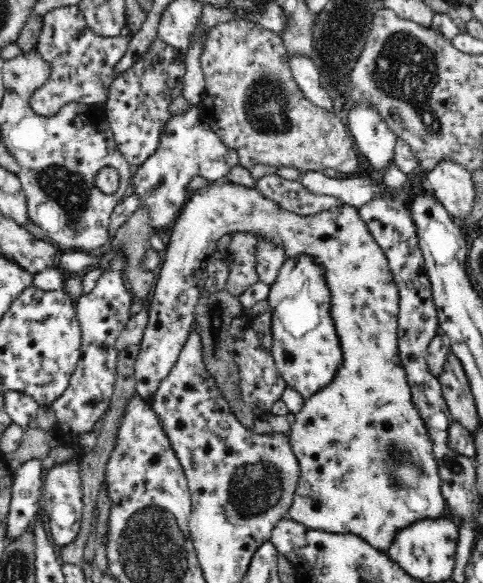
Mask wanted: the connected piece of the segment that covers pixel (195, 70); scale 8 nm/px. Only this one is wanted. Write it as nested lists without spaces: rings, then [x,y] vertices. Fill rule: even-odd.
[[[196,39],[194,43],[190,43],[187,49],[185,72],[182,76],[183,88],[182,97],[192,103],[199,105],[201,93],[205,90],[205,77],[201,63],[199,62],[199,53],[201,52],[201,39]]]

